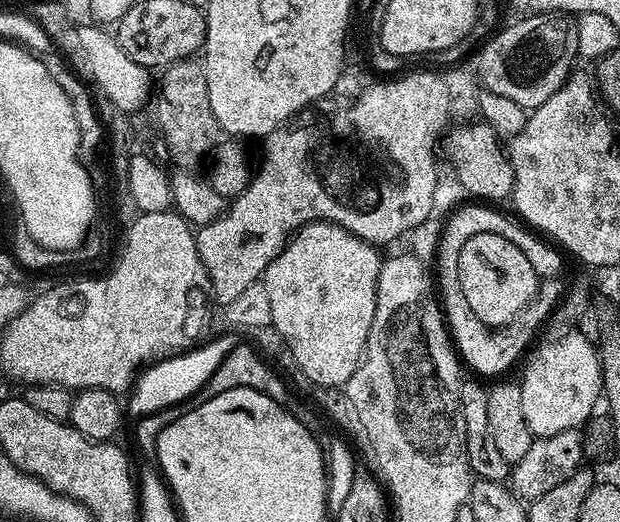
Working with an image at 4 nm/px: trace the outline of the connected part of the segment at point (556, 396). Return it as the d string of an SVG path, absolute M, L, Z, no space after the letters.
M562 334L555 342L546 342L534 355L529 355L530 363L520 377L524 396L524 420L535 438L556 436L556 432L568 432L585 427L594 417L593 405L604 394L602 388L602 359L599 351L582 334Z

